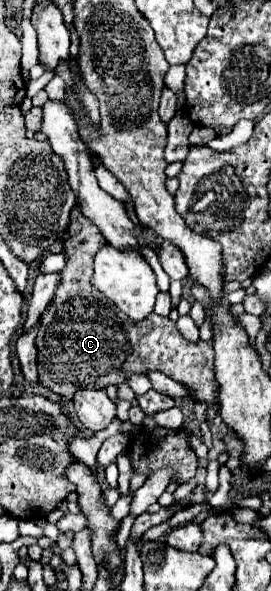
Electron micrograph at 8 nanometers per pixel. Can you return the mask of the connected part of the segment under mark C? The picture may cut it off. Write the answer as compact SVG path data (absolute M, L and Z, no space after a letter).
M79 204L73 208L73 214L69 218L69 226L65 230L63 236L63 256L65 256L65 266L59 272L59 286L55 290L53 302L45 308L45 314L41 314L41 326L39 326L39 334L37 334L37 370L39 370L39 382L67 398L73 400L73 394L77 390L83 388L95 388L95 390L105 390L107 386L119 386L121 382L127 382L129 376L133 374L147 374L147 372L163 372L169 378L181 382L183 386L189 386L189 390L193 392L195 400L201 402L211 402L213 396L219 392L219 386L215 382L215 372L213 372L213 346L211 342L187 342L181 332L177 330L175 322L163 316L157 316L155 312L149 314L145 320L135 322L131 320L127 314L119 312L115 308L113 302L109 302L109 298L105 298L97 288L93 288L89 274L93 274L93 256L95 252L105 246L107 240L103 238L103 234L97 230L97 226L93 226L93 222L89 222L89 218L85 218L79 212Z

